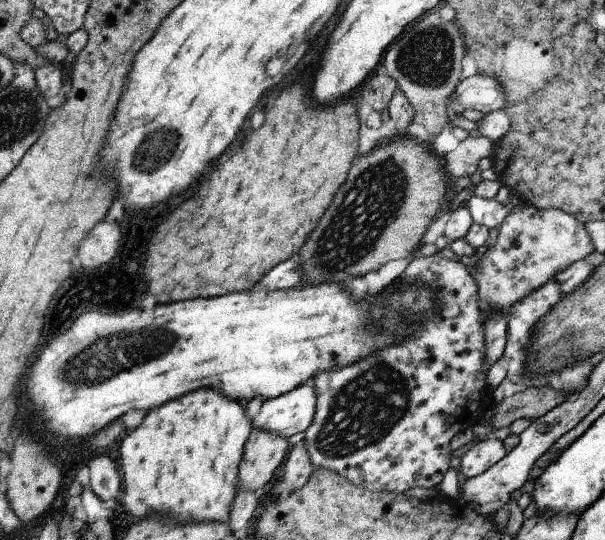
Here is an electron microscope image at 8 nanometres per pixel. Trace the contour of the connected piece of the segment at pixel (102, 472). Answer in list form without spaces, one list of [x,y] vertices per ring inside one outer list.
[[[100,455],[88,459],[85,472],[88,474],[87,485],[101,500],[114,501],[123,497],[122,479],[114,461],[110,461],[108,457]]]

